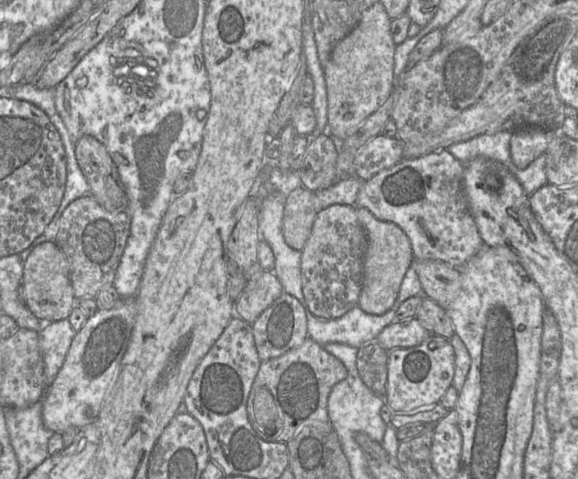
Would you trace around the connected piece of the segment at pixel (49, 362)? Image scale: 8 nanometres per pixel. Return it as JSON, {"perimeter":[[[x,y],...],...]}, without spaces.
{"perimeter":[[[68,318],[52,322],[39,332],[39,348],[45,364],[46,389],[61,369],[76,333]]]}

